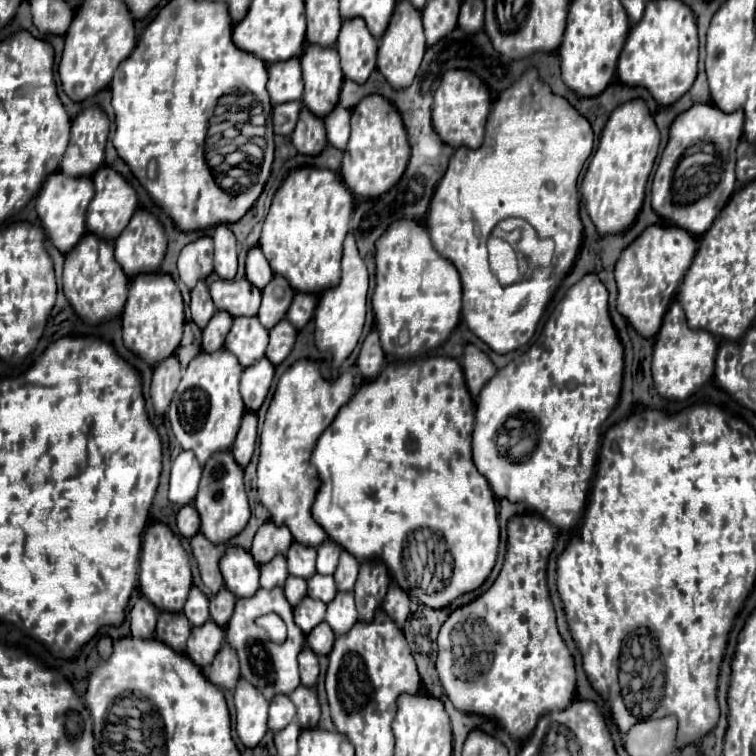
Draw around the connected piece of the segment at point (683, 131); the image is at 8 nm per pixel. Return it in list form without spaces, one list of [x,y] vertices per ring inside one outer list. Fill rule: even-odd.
[[[707,103],[707,105],[693,105],[691,109],[687,109],[685,113],[681,113],[675,119],[675,123],[671,125],[669,143],[667,143],[667,147],[663,151],[661,163],[659,163],[655,179],[653,179],[653,195],[651,195],[653,197],[651,199],[653,201],[653,211],[661,219],[669,221],[671,225],[681,227],[681,229],[685,229],[687,233],[691,233],[695,237],[701,237],[711,227],[711,223],[715,221],[715,217],[721,211],[721,207],[729,201],[729,197],[737,189],[737,185],[735,185],[737,183],[735,181],[735,149],[739,145],[741,135],[743,135],[743,113],[741,113],[741,109],[735,111],[735,113],[723,113],[715,105]],[[701,151],[707,151],[709,155],[705,153],[705,159],[701,159],[691,169],[693,155],[701,153]]]

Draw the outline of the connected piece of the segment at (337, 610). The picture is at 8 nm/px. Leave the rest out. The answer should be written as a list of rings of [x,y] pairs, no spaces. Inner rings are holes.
[[[337,593],[337,597],[327,605],[325,621],[333,629],[333,633],[345,635],[357,623],[357,609],[353,603],[353,593]]]

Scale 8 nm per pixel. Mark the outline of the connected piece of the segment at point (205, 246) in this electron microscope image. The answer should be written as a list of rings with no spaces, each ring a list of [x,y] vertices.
[[[199,237],[195,243],[183,247],[177,261],[179,277],[191,291],[197,281],[207,279],[213,273],[213,239]]]

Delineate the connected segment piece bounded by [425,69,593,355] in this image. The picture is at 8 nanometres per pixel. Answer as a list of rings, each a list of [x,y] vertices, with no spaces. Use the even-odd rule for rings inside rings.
[[[529,69],[513,87],[505,89],[499,99],[495,101],[485,141],[479,151],[471,149],[457,149],[451,157],[449,169],[439,181],[433,201],[429,205],[429,213],[425,217],[427,231],[431,235],[433,247],[441,257],[455,265],[461,275],[463,283],[463,319],[467,327],[487,343],[495,353],[505,355],[523,345],[527,345],[537,329],[537,323],[561,285],[563,277],[571,271],[583,237],[583,225],[579,219],[579,191],[577,179],[579,173],[591,155],[593,149],[593,131],[585,117],[581,117],[567,99],[553,95],[551,89],[539,79],[535,69]],[[507,217],[521,217],[537,231],[539,239],[553,239],[555,241],[555,255],[551,267],[537,267],[537,271],[527,273],[521,281],[511,285],[501,285],[489,267],[489,253],[487,253],[487,239],[495,225]]]

